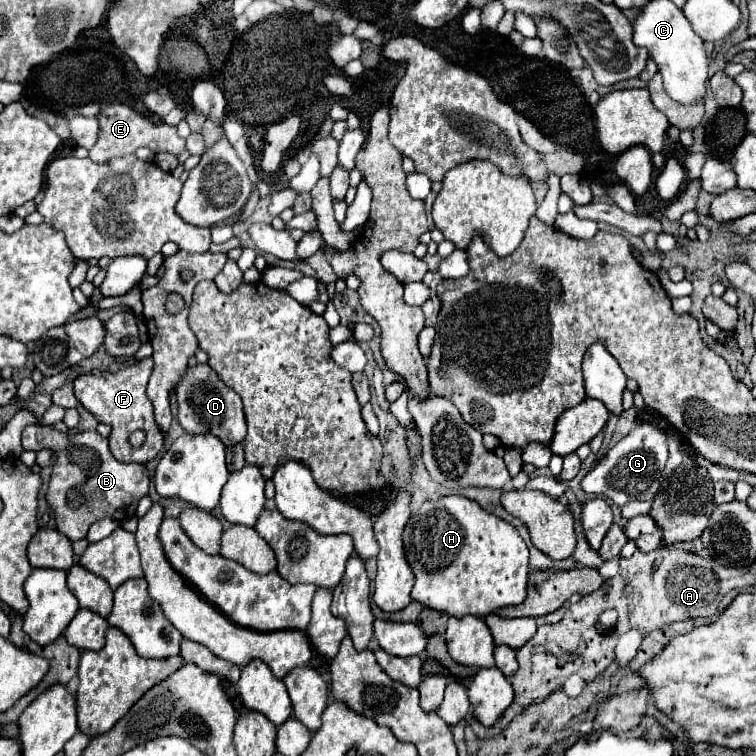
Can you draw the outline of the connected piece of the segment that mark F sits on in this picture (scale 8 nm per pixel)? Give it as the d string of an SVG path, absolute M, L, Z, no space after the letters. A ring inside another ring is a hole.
M153 357L141 359L137 363L131 363L127 367L121 367L105 377L95 377L95 375L81 375L75 379L75 397L79 403L99 421L99 423L109 423L113 427L111 431L111 453L117 461L123 463L147 463L157 457L157 453L163 449L163 433L159 425L153 419L153 405L149 397L145 395L149 375L153 371ZM135 429L143 429L147 433L147 441L135 449L129 443L129 435Z

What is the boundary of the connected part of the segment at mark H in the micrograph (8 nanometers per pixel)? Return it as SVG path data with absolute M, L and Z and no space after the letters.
M461 495L441 497L435 503L425 501L421 509L411 515L403 529L403 549L407 563L415 573L415 587L411 599L421 605L443 611L451 617L487 617L495 609L507 605L519 605L527 597L527 575L529 575L529 549L519 537L517 529L503 519L479 509L475 501Z

